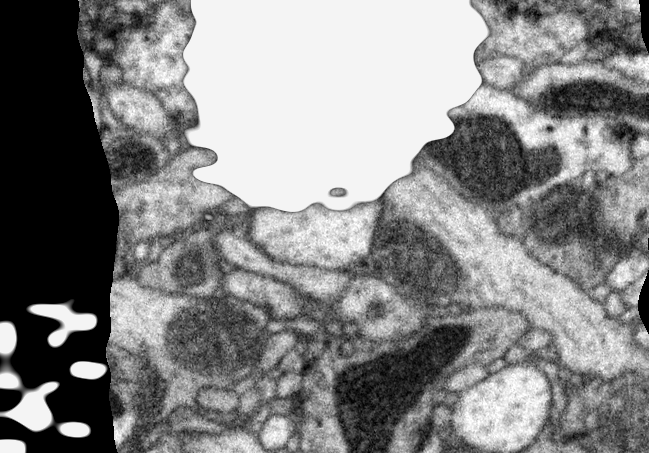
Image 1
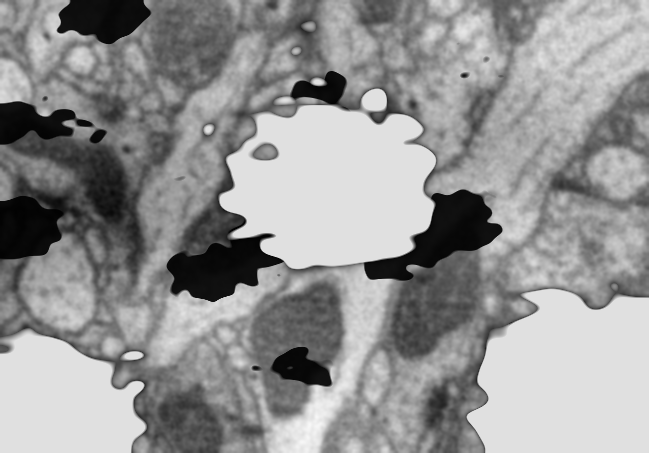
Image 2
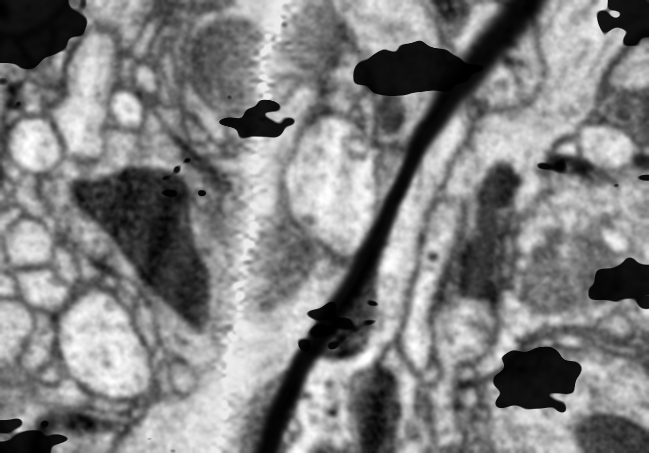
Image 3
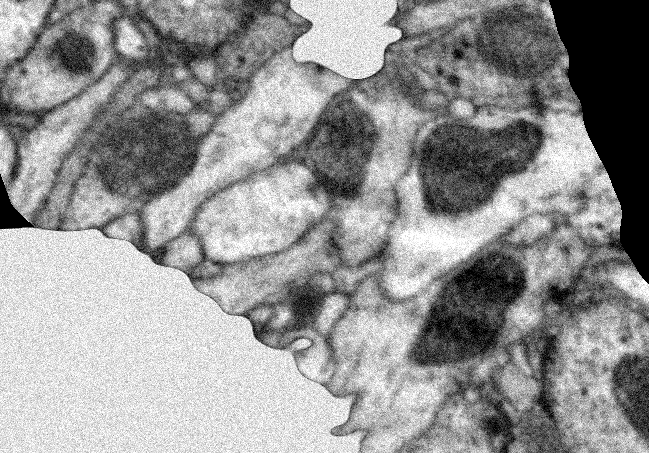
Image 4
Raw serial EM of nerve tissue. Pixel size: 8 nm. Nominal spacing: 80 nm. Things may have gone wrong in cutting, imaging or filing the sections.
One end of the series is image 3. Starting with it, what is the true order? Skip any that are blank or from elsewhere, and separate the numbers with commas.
3, 1, 2, 4

